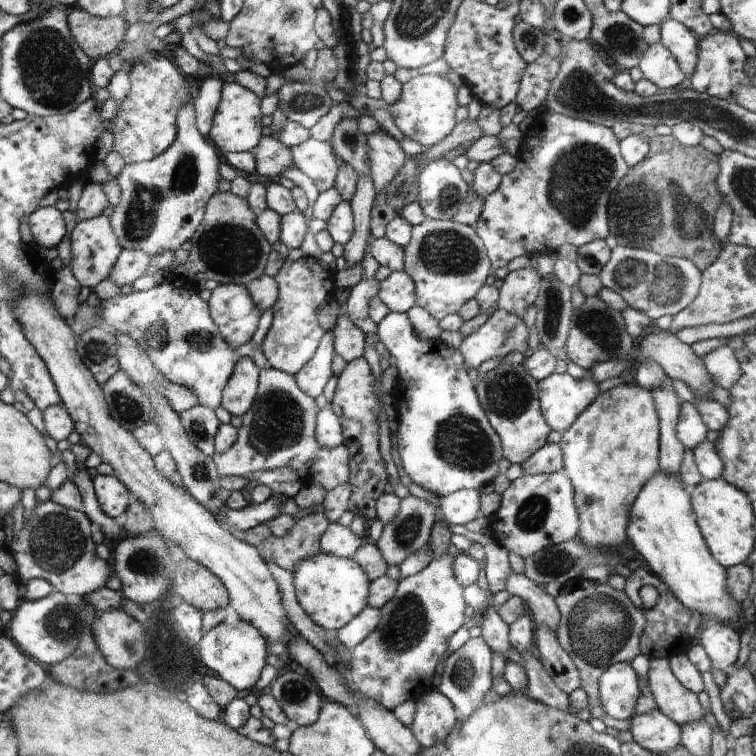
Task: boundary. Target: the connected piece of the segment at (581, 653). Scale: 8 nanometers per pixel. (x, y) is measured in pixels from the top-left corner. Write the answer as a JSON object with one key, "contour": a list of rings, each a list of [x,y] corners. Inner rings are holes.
{"contour":[[[582,576],[566,582],[555,601],[560,611],[560,622],[555,630],[558,642],[578,669],[581,687],[587,694],[588,710],[593,718],[603,719],[607,714],[600,700],[600,676],[613,664],[632,662],[641,653],[640,636],[646,626],[644,612],[632,604],[625,590],[616,590],[608,583]]]}

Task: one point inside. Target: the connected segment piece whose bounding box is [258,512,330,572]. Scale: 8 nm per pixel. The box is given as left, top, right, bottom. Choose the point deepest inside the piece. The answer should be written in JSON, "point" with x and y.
{"point":[304,540]}

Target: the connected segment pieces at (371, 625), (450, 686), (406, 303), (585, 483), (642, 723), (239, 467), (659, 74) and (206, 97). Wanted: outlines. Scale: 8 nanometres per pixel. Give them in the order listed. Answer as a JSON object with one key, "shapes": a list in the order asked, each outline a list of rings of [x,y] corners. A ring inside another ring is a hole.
{"shapes":[[[[366,606],[346,628],[338,630],[335,634],[340,643],[351,650],[378,626],[378,622],[380,622],[380,609]]],[[[470,637],[470,639],[458,650],[453,652],[444,662],[444,670],[440,684],[434,690],[444,694],[452,706],[456,706],[458,720],[464,722],[479,708],[482,708],[482,698],[490,690],[490,658],[494,651],[490,650],[487,642],[482,637]]],[[[392,271],[379,283],[380,290],[377,296],[391,311],[406,313],[416,305],[415,281],[407,271]]],[[[624,384],[599,394],[563,432],[558,446],[563,454],[563,469],[574,487],[574,502],[580,521],[578,537],[584,544],[603,549],[616,548],[626,542],[630,508],[644,484],[658,470],[659,424],[658,403],[652,391],[637,384]]],[[[658,709],[636,714],[631,719],[630,732],[636,744],[652,754],[668,754],[682,744],[683,729],[674,719]]],[[[264,368],[259,373],[258,396],[254,404],[244,413],[242,426],[238,429],[236,442],[222,454],[214,453],[214,460],[220,476],[250,476],[256,470],[280,470],[288,464],[306,462],[310,458],[312,474],[316,476],[316,484],[322,484],[326,490],[334,490],[340,484],[349,484],[350,454],[348,448],[338,444],[334,448],[323,448],[319,440],[314,440],[314,420],[319,414],[314,400],[298,384],[296,378],[287,372]]],[[[661,40],[646,49],[638,68],[642,71],[643,78],[656,84],[660,90],[675,88],[686,78],[676,62],[675,55]]],[[[216,76],[208,77],[199,90],[199,97],[195,104],[198,110],[199,127],[204,136],[212,136],[212,123],[221,98],[222,86],[225,82]]]]}

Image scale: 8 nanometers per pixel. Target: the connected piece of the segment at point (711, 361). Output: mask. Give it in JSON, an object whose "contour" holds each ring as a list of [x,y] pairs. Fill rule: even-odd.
{"contour":[[[727,345],[718,346],[706,354],[703,361],[712,382],[719,387],[729,390],[740,378],[741,370],[735,350]]]}

